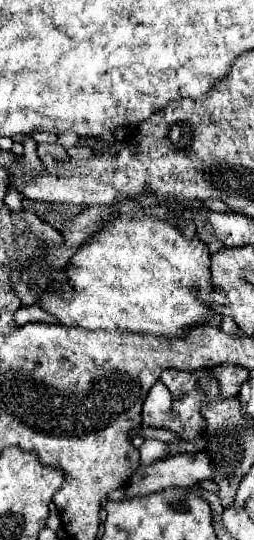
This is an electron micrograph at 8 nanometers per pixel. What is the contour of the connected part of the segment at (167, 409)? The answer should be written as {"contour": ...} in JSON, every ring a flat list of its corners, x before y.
{"contour":[[157,380,157,384,149,390,149,396,143,404,143,426,163,428,165,422,173,418,173,398,167,386]]}

